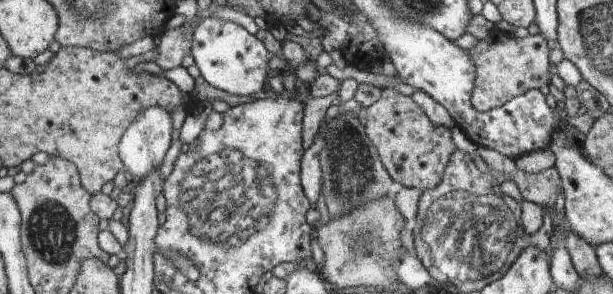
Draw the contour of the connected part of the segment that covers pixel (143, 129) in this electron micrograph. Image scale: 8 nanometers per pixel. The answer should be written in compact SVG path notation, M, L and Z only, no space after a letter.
M154 105L146 108L133 123L127 127L122 136L120 156L124 164L124 170L129 170L133 176L138 176L140 180L149 175L151 171L159 168L163 159L166 158L167 151L171 144L171 116L165 107Z

